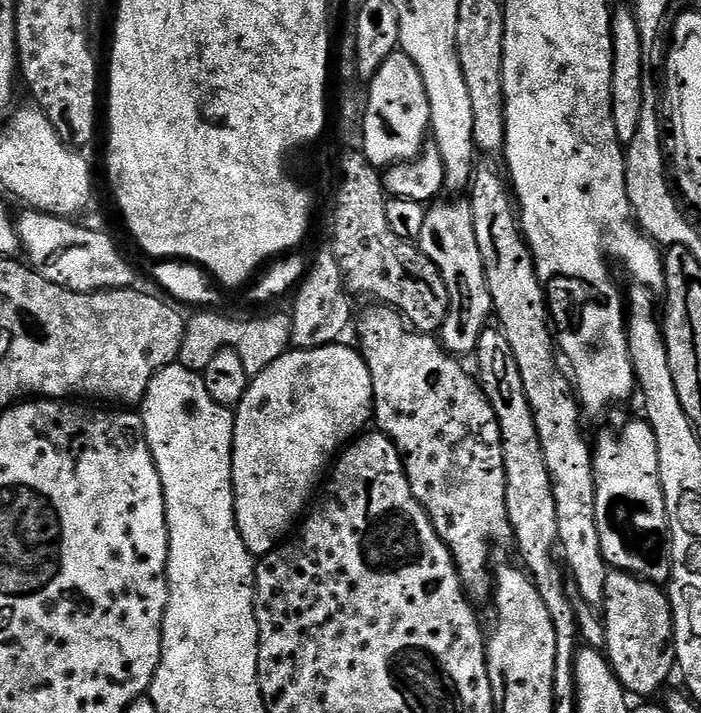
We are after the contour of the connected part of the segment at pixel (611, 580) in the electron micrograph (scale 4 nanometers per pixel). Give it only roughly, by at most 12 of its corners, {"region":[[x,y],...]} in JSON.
{"region":[[609,571],[606,655],[625,689],[677,667],[661,585]]}

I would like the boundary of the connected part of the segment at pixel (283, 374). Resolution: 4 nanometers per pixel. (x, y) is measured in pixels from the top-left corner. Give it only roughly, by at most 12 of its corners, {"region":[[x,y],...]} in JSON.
{"region":[[344,342],[289,350],[234,409],[236,525],[253,557],[374,416]]}

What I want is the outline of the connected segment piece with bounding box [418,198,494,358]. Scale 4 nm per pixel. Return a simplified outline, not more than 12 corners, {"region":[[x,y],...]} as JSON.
{"region":[[467,199],[433,203],[418,241],[448,313],[438,339],[471,357],[494,312]]}

